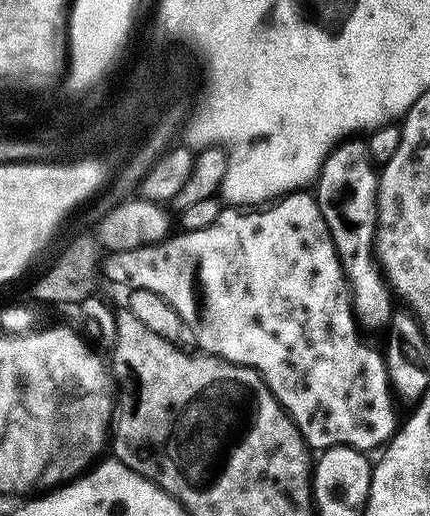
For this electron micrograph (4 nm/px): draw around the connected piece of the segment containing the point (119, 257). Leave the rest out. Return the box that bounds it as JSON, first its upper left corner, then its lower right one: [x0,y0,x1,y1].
[100,190,400,453]

